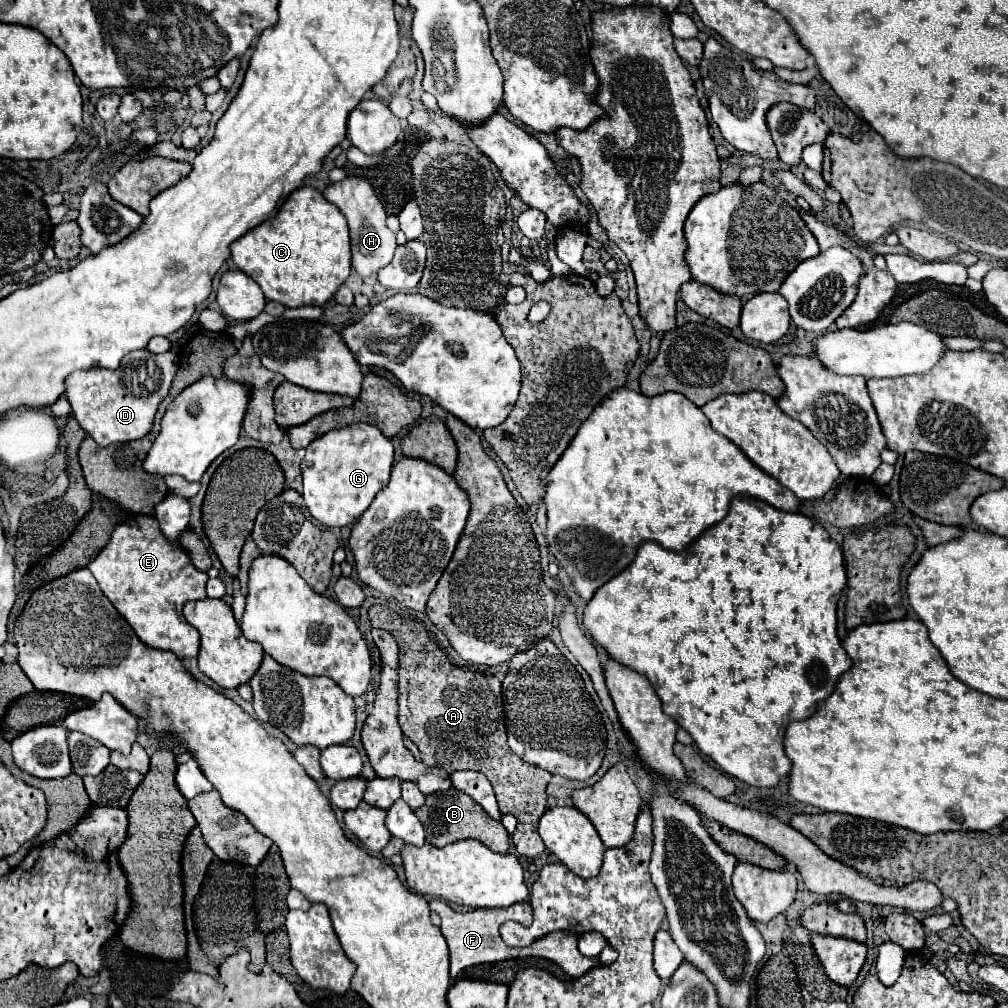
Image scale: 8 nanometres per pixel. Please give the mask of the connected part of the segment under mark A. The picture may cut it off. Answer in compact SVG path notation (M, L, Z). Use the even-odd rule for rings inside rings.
M373 605L369 621L373 627L389 631L399 643L399 725L403 735L419 747L423 763L445 767L449 775L459 769L485 773L495 789L499 811L511 813L517 819L513 833L517 853L529 859L541 855L545 845L537 833L537 823L547 811L545 787L551 773L525 763L507 745L501 701L501 681L507 665L479 671L479 665L465 663L461 657L445 657L445 651L437 647L425 627L397 615L385 605Z

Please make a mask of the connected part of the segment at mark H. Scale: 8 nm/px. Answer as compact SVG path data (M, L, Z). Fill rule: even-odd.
M349 175L347 179L343 179L339 183L327 185L323 195L325 195L327 201L335 203L341 209L341 213L347 217L347 221L349 221L353 269L361 277L369 277L371 273L377 273L381 267L385 267L393 259L397 241L395 241L395 233L385 225L385 219L387 219L385 205L377 197L375 187L369 181L361 179L361 177Z

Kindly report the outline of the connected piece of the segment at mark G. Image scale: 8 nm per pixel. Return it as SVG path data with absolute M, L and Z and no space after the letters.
M359 423L359 425L347 425L343 429L335 429L331 433L325 433L323 437L311 441L307 447L305 459L301 461L301 475L303 475L303 499L309 509L309 513L325 527L345 527L359 519L375 495L387 485L389 473L393 467L393 443L373 425Z

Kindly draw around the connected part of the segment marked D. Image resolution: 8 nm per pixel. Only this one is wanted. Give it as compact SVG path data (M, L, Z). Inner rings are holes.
M147 349L125 355L119 369L89 369L73 373L65 385L65 395L81 429L91 435L101 447L111 443L127 443L141 439L153 429L153 419L159 403L167 397L171 381L177 373L175 353L155 355Z

